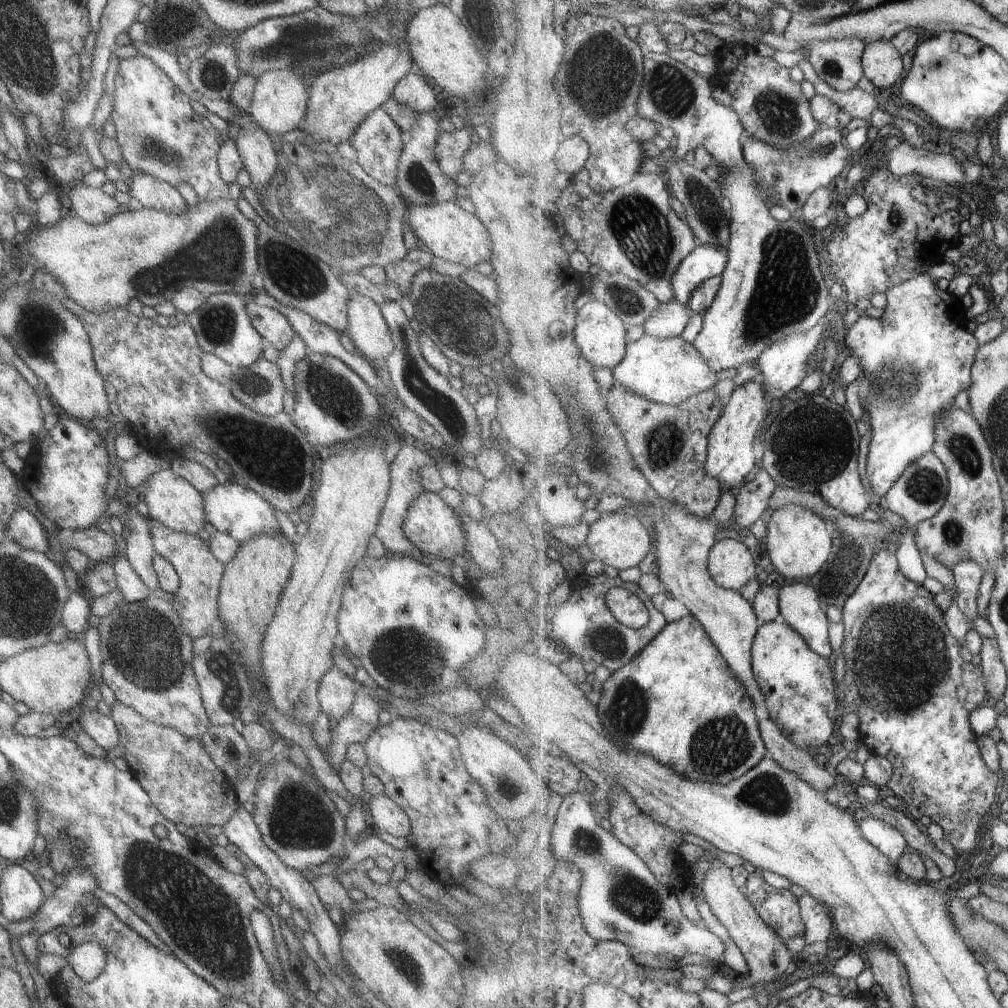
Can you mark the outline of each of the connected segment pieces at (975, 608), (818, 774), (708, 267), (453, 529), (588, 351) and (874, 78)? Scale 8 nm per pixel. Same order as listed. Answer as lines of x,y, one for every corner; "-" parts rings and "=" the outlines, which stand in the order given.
961,561
955,568
951,569
954,584
953,588
956,590
956,594
953,594
957,606
972,620
978,616
983,616
981,612
981,605
978,603
980,599
980,586
984,581
984,568
976,562
973,561
=
765,710
760,711
759,718
760,731
769,755
784,769
795,773
801,780
807,781
822,793
831,790
836,782
842,780
841,776
833,776
827,772
827,768
819,766
809,751
793,744
=
698,244
695,250
686,256
673,275
672,285
676,300
687,305
692,294
705,281
722,275
728,264
728,245
=
423,491
410,502
401,530
405,538
421,553
433,554
447,562
450,562
450,558
456,554
465,557
465,531
456,516
456,510
443,503
437,493
=
593,299
580,306
574,335
583,356
590,363
596,368
613,370
623,362
628,351
627,329
627,324
609,305
=
891,41
869,43
862,59
864,76
876,89
893,88
903,78
903,55

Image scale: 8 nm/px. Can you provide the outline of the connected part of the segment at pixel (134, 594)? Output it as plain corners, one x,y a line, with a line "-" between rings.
116,554
111,563
115,575
115,586
121,592
123,601
126,603
141,602
149,596
149,589
129,566
125,555

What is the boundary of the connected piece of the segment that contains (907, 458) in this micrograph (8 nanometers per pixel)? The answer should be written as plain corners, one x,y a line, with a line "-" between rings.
927,273
893,283
885,294
887,306
883,316
880,319
861,316
848,329
845,339
839,345
847,348
850,355
853,355
851,350
855,350
855,356
859,356
861,362
885,362
884,367
873,373
862,368
855,379
858,384
857,398
861,407
870,413
872,428
866,470
872,489
880,497
893,488
914,462
934,450
936,420
952,409
955,398
963,390
968,391
972,387
972,368
981,345
967,328
968,309
963,306
960,298
938,288

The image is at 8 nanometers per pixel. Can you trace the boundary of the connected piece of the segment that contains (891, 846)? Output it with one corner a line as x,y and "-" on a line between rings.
874,818
860,820
860,828
863,836
871,843
880,848
885,854
891,857
893,863
905,852
908,840
905,835
894,826
885,821

